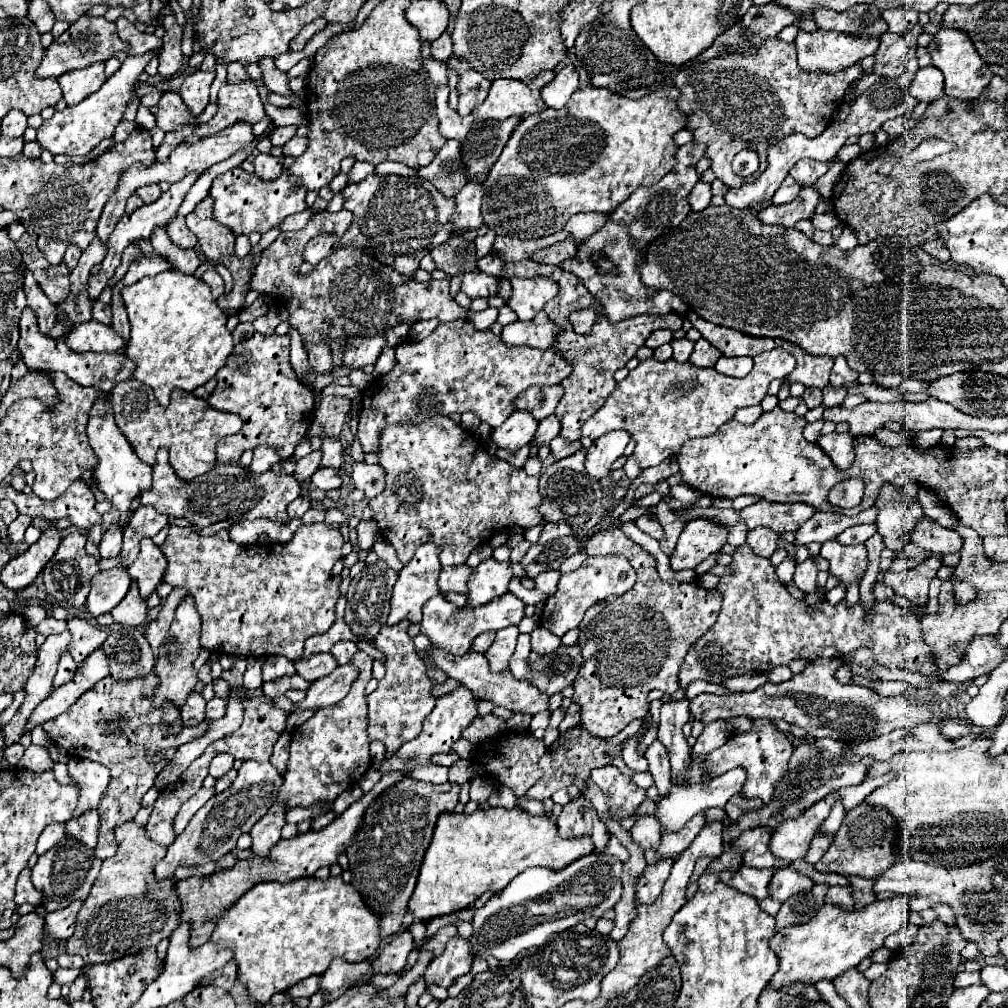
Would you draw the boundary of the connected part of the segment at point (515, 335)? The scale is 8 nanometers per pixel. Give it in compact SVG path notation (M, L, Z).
M539 312L531 322L513 322L503 326L501 340L509 346L531 346L531 348L551 348L557 336L555 324L549 322L545 312Z

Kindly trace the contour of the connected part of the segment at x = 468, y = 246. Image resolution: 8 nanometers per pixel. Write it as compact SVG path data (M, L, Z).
M451 236L445 244L439 244L431 250L431 258L439 270L447 276L465 274L477 270L477 252L475 244L463 240L461 236Z

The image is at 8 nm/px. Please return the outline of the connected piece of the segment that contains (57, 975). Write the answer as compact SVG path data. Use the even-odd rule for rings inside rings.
M57 968L53 972L53 980L59 984L59 986L69 986L71 982L75 982L75 978L81 974L81 970L67 970L67 968Z

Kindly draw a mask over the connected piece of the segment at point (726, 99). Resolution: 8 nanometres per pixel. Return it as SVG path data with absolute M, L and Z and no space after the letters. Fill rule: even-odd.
M767 38L757 48L749 48L745 52L723 50L719 52L719 56L715 56L715 60L693 62L683 70L667 72L665 78L669 78L679 88L681 94L677 106L687 116L685 128L693 132L693 140L697 144L707 146L705 156L711 160L711 170L727 188L735 188L745 182L745 178L737 176L731 170L731 160L737 152L745 148L755 150L761 160L759 172L763 172L767 168L767 148L771 148L771 144L777 144L781 138L791 134L805 134L809 138L819 136L833 122L833 112L844 102L845 90L849 88L853 78L859 76L861 68L857 64L835 74L809 74L797 66L793 42L789 44L779 38Z

